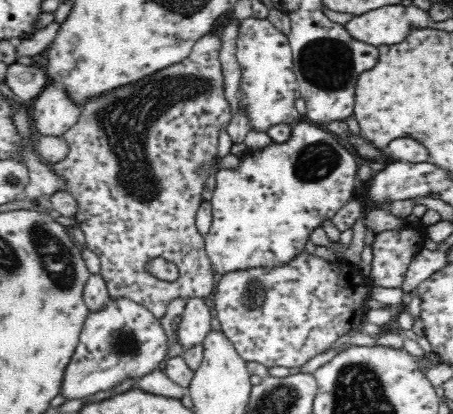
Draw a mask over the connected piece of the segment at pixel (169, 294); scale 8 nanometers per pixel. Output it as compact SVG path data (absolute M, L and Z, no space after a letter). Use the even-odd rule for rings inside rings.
M210 33L206 34L195 42L189 56L181 62L162 68L149 76L144 76L141 80L124 84L119 88L112 88L99 96L84 100L79 120L62 134L63 139L69 145L69 152L61 162L52 164L51 168L57 175L65 179L65 185L67 185L67 190L65 191L72 194L77 200L77 213L74 218L85 235L86 248L91 249L100 258L100 274L103 281L105 281L110 298L134 300L147 307L158 319L165 316L167 306L174 298L206 298L213 292L213 286L215 286L213 266L206 251L204 236L199 234L195 226L195 216L204 202L201 193L204 192L207 180L213 175L214 169L211 165L218 157L217 146L219 144L220 128L221 126L227 127L232 119L230 104L223 94L225 84L223 83L223 68L221 67L219 52L221 52L221 39ZM153 258L165 258L165 260L177 265L179 269L178 280L176 282L165 282L165 280L158 280L151 272L148 272L145 266Z

